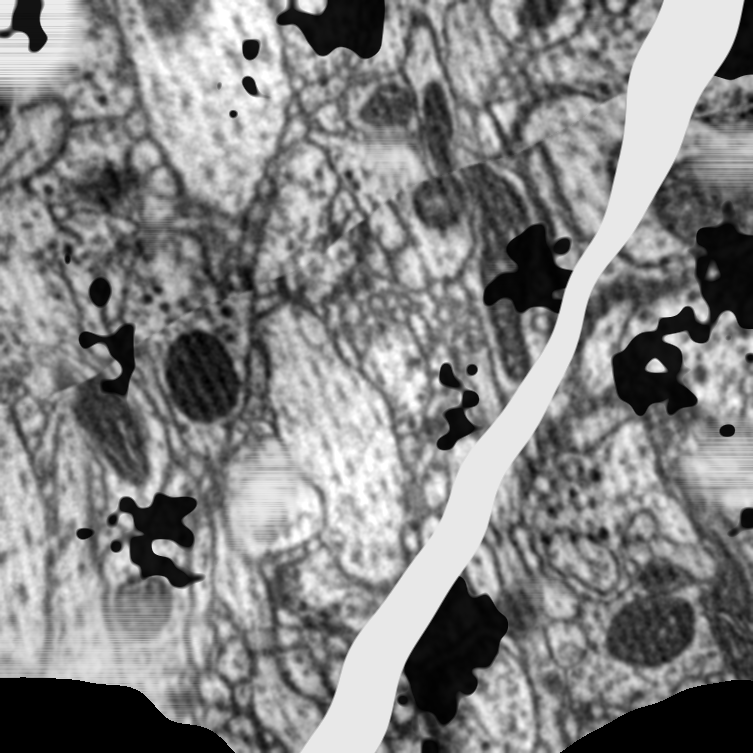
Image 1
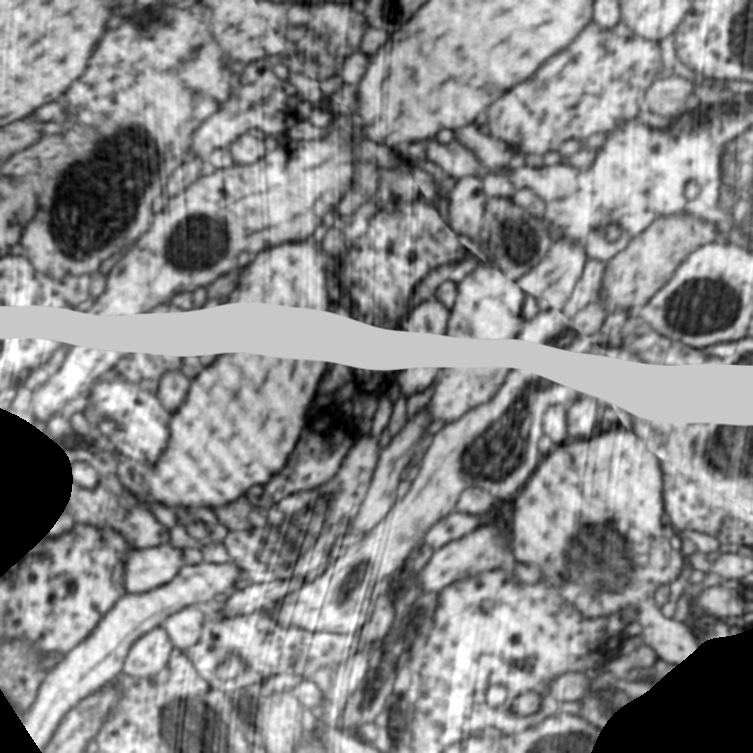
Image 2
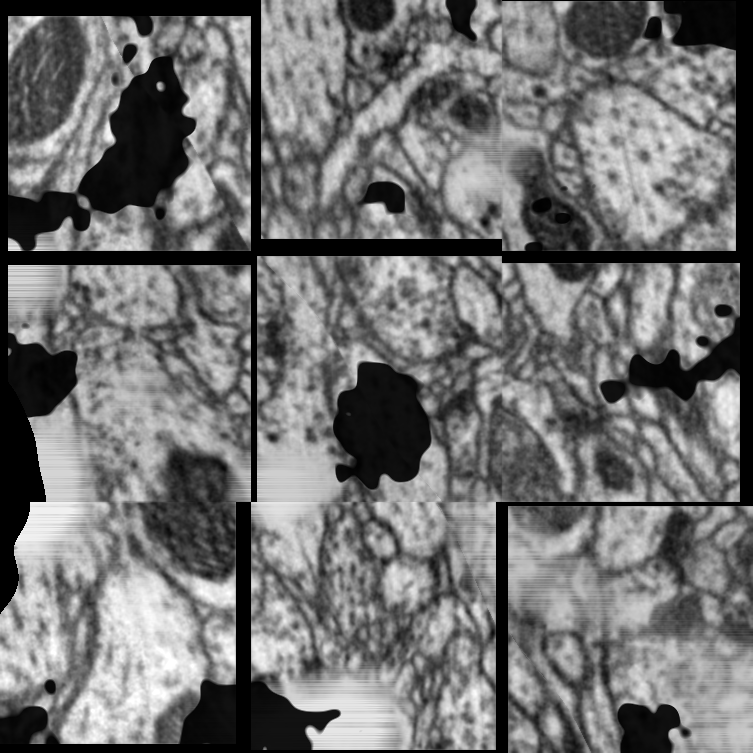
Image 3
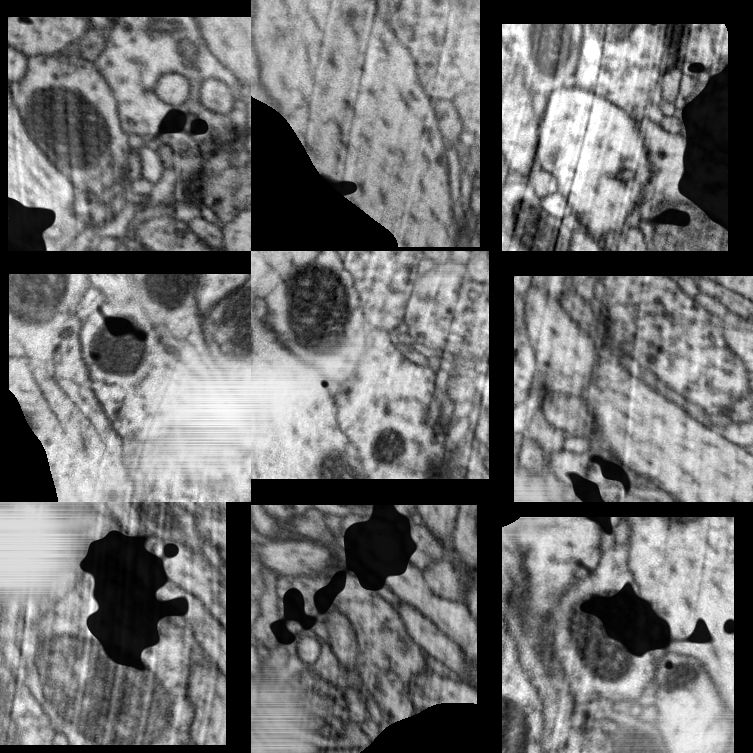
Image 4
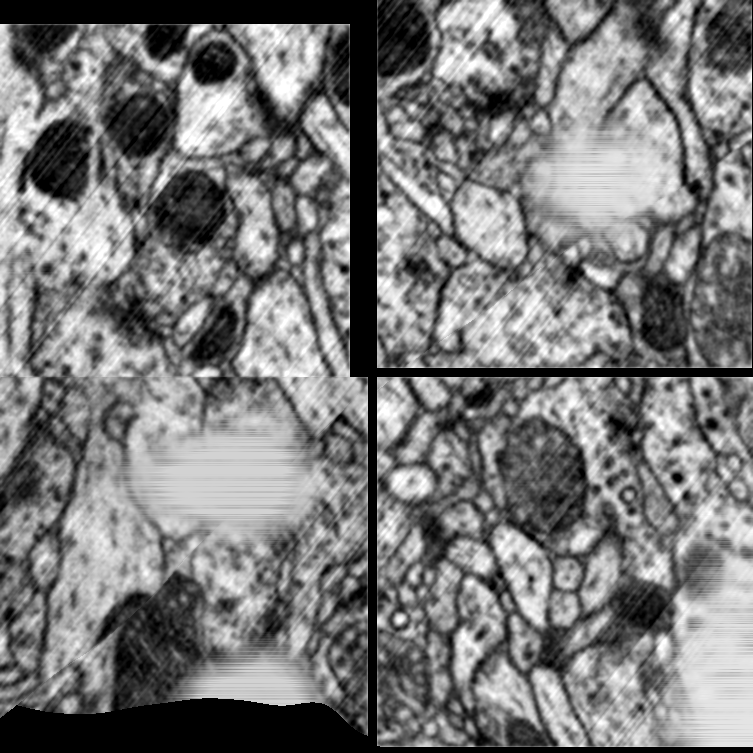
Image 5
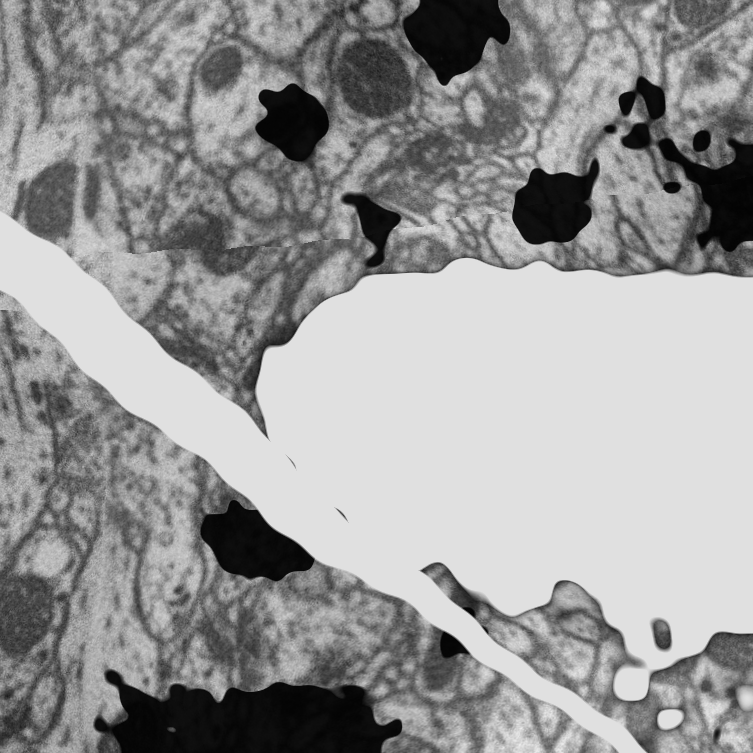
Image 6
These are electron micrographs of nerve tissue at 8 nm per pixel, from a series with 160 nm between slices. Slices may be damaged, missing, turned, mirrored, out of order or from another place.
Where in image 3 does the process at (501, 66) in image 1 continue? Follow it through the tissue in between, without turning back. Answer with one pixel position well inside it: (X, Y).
(521, 10)

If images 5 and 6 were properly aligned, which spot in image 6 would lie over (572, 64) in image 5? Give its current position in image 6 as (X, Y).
(549, 117)

